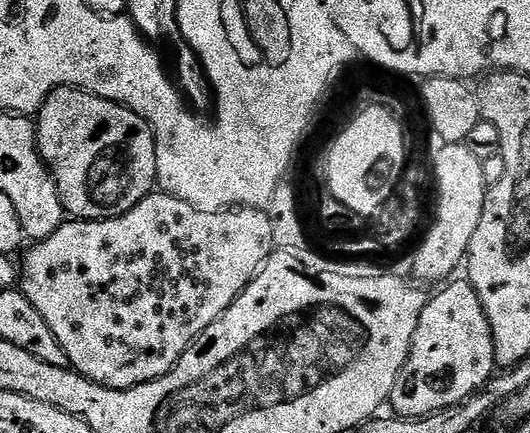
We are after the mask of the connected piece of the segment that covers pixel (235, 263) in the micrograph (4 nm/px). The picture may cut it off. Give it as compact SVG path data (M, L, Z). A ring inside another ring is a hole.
M153 191L136 206L119 214L121 217L108 217L105 221L92 219L68 219L49 237L37 240L36 245L24 257L24 293L38 309L43 322L52 328L58 344L69 357L71 368L101 383L139 383L145 379L159 377L176 366L176 360L188 350L192 340L221 314L232 306L236 296L245 289L248 282L260 272L260 266L268 260L274 248L270 219L260 207L229 207L219 211L202 209L191 205L175 193Z

